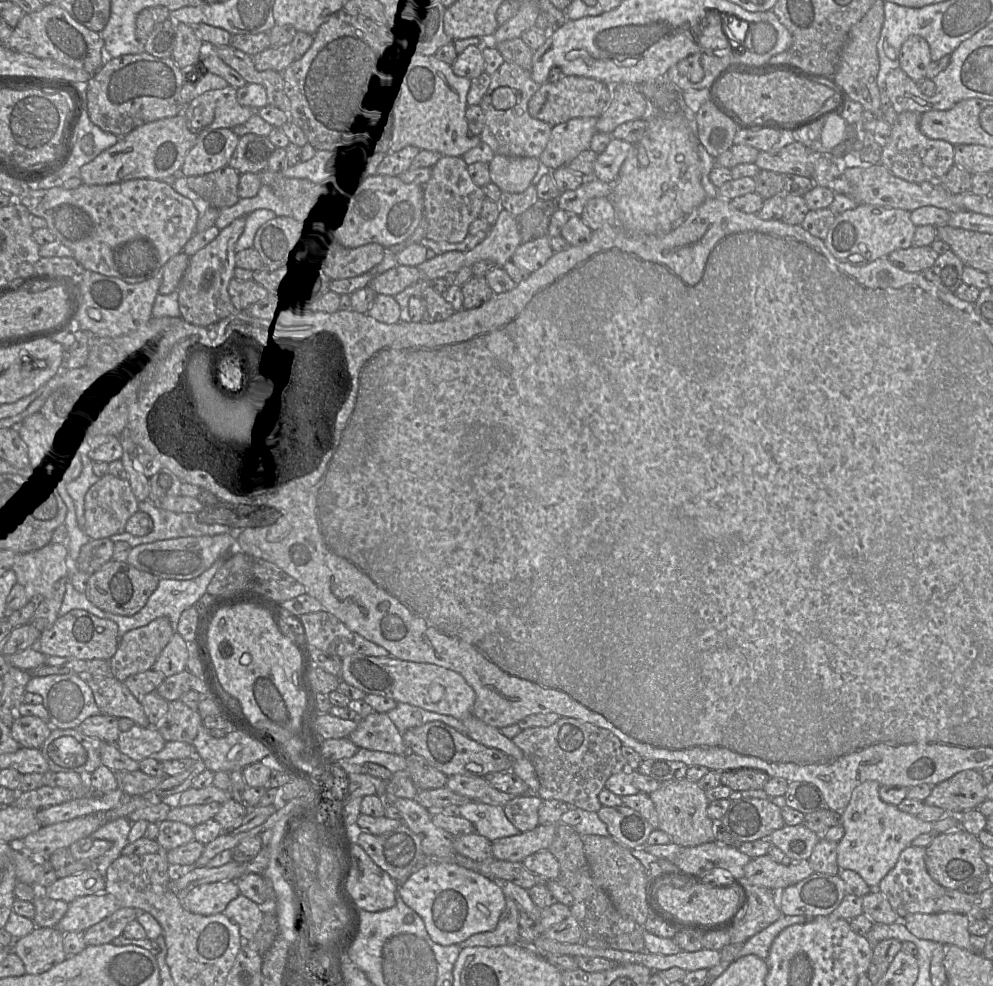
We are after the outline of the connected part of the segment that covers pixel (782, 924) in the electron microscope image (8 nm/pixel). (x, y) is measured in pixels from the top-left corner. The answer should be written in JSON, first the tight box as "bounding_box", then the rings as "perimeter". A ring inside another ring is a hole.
{"bounding_box":[737,915,815,960],"perimeter":[[[783,915],[774,923],[749,938],[737,953],[737,958],[754,954],[761,959],[766,960],[769,955],[770,947],[774,939],[785,928],[794,924],[803,924],[815,917],[806,917],[804,915]]]}

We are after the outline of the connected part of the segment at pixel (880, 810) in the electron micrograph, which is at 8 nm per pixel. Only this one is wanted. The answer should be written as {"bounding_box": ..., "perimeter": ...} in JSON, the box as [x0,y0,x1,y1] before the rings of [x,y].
{"bounding_box":[837,781,961,889],"perimeter":[[[865,781],[854,788],[849,803],[840,813],[844,835],[837,843],[839,868],[857,872],[872,889],[877,889],[880,881],[897,863],[901,852],[919,835],[961,828],[957,816],[927,822],[903,812],[897,806],[881,800],[879,787],[880,784],[876,781]]]}

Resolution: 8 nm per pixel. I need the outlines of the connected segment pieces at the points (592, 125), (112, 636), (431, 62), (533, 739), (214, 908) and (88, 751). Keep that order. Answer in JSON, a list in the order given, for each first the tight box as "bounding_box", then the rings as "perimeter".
[{"bounding_box":[539,117,598,170],"perimeter":[[[580,117],[552,126],[551,136],[539,157],[550,170],[567,166],[585,150],[590,150],[591,139],[598,132],[598,118]]]},{"bounding_box":[37,609,118,660],"perimeter":[[[73,609],[59,616],[51,627],[41,632],[37,648],[46,656],[69,657],[80,660],[110,660],[118,647],[118,626],[109,619],[99,618],[82,609]]]},{"bounding_box":[386,52,481,157],"perimeter":[[[405,52],[398,75],[398,92],[390,110],[386,154],[414,146],[442,156],[462,157],[476,147],[481,138],[473,134],[465,117],[471,80],[456,76],[451,66],[433,55]]]},{"bounding_box":[511,717,628,812],"perimeter":[[[559,717],[551,726],[524,729],[511,740],[533,765],[540,783],[538,795],[543,801],[561,800],[571,808],[597,812],[602,807],[599,793],[608,778],[628,771],[619,738],[607,729],[575,718]]]},{"bounding_box":[181,881,239,916],"perimeter":[[[219,881],[190,889],[181,896],[181,903],[191,913],[210,916],[223,913],[228,903],[239,895],[236,881]]]},{"bounding_box":[40,728,102,776],"perimeter":[[[52,728],[40,752],[52,772],[76,772],[87,776],[102,763],[100,749],[102,741],[90,737],[78,728]]]}]

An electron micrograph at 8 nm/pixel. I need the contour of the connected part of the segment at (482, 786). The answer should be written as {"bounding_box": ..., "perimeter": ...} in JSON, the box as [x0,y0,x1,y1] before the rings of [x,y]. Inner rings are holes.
{"bounding_box":[446,774,511,807],"perimeter":[[[456,774],[448,776],[446,786],[455,793],[461,794],[475,802],[504,807],[511,796],[493,787],[482,776]]]}

